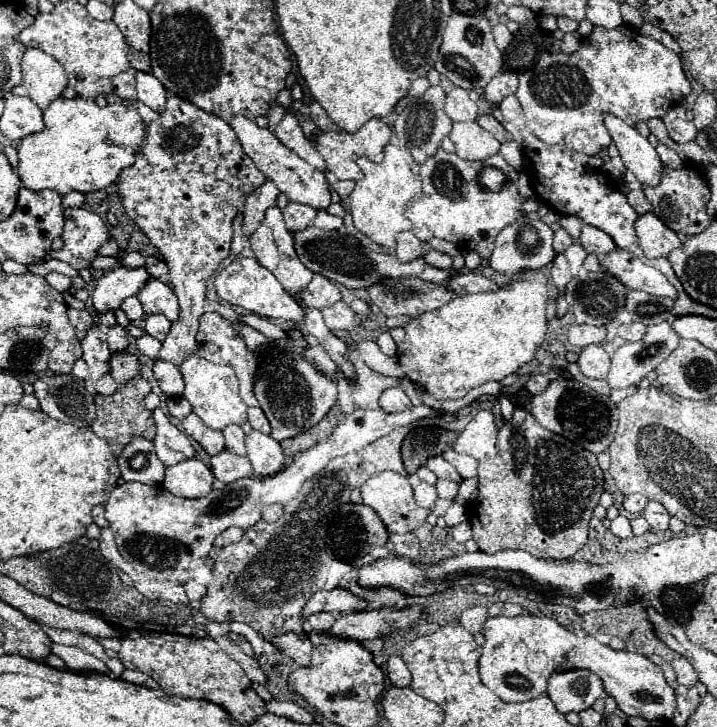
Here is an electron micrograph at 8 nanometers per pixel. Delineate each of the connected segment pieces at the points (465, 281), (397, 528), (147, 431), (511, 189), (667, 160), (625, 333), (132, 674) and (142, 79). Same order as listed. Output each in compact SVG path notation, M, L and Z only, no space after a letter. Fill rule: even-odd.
M456 273L456 275L448 281L448 287L454 289L456 293L488 291L488 285L492 287L492 281L490 281L490 279L484 279L482 275L476 275L476 273Z
M384 471L384 473L378 473L378 475L372 475L362 487L362 501L364 505L372 507L380 519L384 521L386 529L390 533L408 533L408 531L414 531L416 527L420 527L426 517L430 515L428 509L422 509L420 505L416 505L416 499L414 499L414 489L408 481L406 475L402 473L396 473L396 471Z
M138 375L132 381L120 385L110 397L102 397L98 393L94 395L96 405L100 405L100 409L96 409L96 413L100 413L100 437L104 437L110 443L114 455L120 455L124 445L128 445L128 441L136 435L142 435L146 439L156 437L152 413L144 407L144 397L148 393L150 393L150 383Z
M438 149L436 155L428 157L420 165L420 177L422 177L420 199L406 211L406 217L414 225L412 233L420 241L428 241L432 237L446 239L464 249L476 251L480 257L492 255L496 235L518 219L524 203L524 197L516 189L518 171L510 167L500 155L492 155L490 159L478 163L478 161L466 161L456 153L446 153L444 149ZM486 165L492 165L506 173L506 181L498 193L478 183L478 173Z
M658 143L658 145L656 145L656 151L658 151L658 157L660 157L660 161L662 161L664 165L668 165L668 167L682 167L682 159L680 159L678 153L672 151L668 145Z
M628 323L628 325L622 325L618 329L618 335L626 341L640 341L646 333L646 325L644 323Z
M124 669L122 679L130 681L130 683L136 683L136 685L144 685L144 687L158 687L158 683L156 683L152 677L148 677L146 673L142 673L142 671L130 671L130 669Z
M142 71L136 73L136 91L138 91L138 101L146 103L156 113L162 113L162 107L166 103L166 89L152 73L142 73Z

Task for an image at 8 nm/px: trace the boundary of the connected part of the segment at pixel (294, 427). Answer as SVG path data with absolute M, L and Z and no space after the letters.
M290 331L288 337L270 341L260 349L260 357L254 371L254 395L272 425L272 437L276 441L290 439L314 427L336 403L334 379L326 377L312 363L302 359L302 351L306 347L308 343L304 341L302 331Z

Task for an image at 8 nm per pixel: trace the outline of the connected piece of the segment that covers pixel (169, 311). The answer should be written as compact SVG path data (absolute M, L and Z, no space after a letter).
M148 279L148 283L144 285L144 289L138 295L146 315L154 315L154 313L162 313L166 315L170 321L178 319L178 299L174 295L174 291L170 289L170 285L158 281L158 279Z

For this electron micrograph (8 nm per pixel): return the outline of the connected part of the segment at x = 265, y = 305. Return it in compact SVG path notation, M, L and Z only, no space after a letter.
M242 257L242 259L232 261L230 265L226 265L216 275L214 287L216 287L218 297L222 301L226 301L228 305L238 305L244 311L262 315L266 319L286 319L286 321L302 323L304 309L300 307L300 303L294 297L290 297L284 291L284 287L278 283L278 279L266 267L262 267L254 257Z

